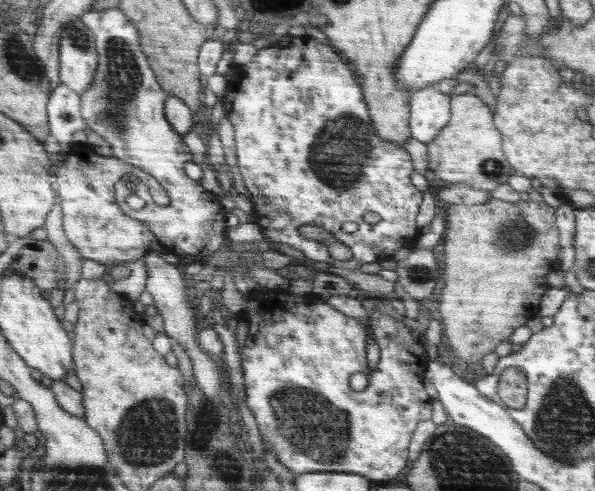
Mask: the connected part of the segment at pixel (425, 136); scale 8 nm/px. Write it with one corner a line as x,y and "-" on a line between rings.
436,86
413,92
410,99
411,133
419,142
431,142
451,120
451,97

